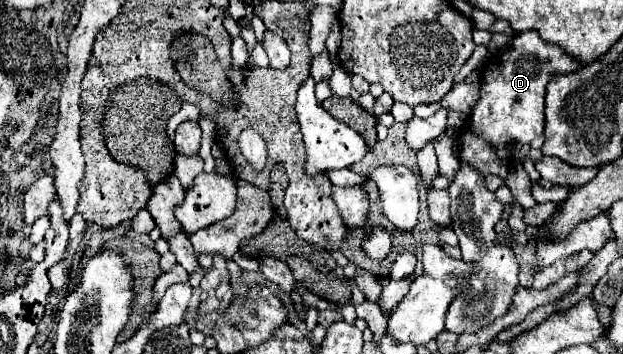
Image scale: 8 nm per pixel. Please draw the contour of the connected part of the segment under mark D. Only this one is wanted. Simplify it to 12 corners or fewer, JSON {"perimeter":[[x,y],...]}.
{"perimeter":[[537,31],[483,71],[459,159],[507,175],[545,129],[545,87],[583,65]]}

